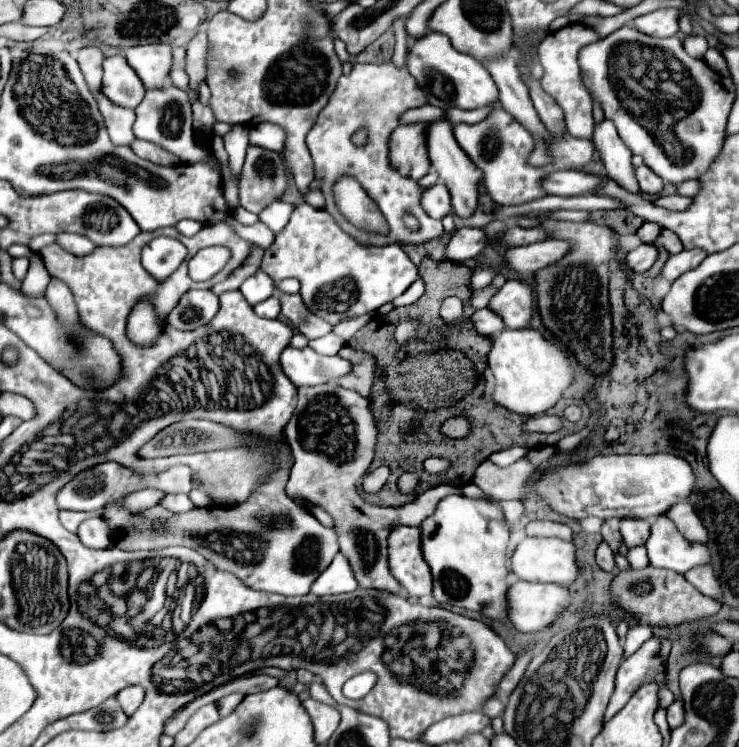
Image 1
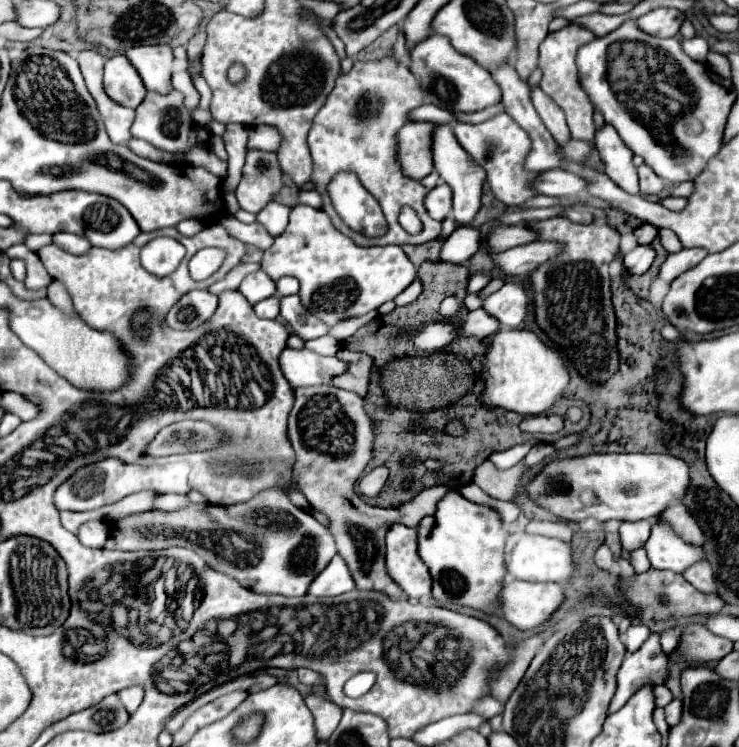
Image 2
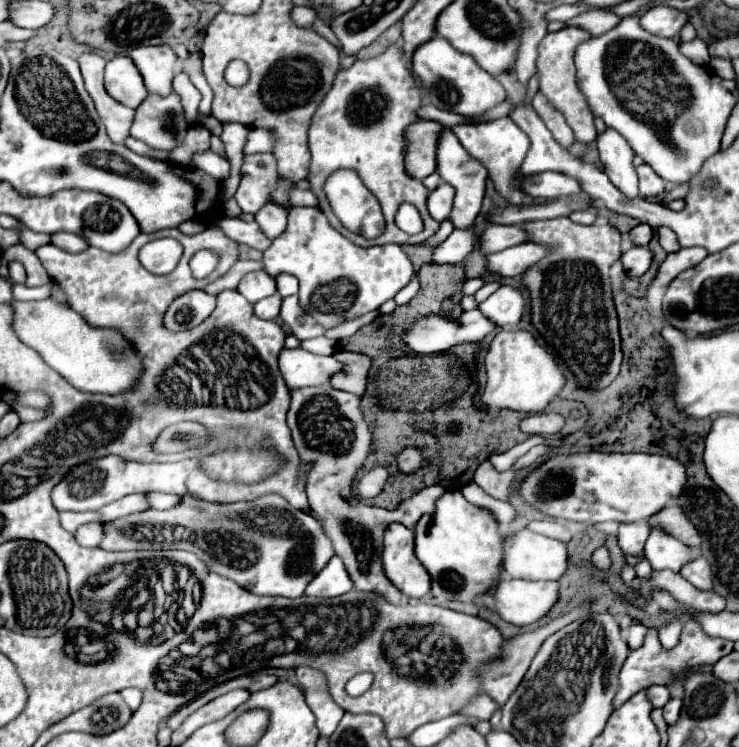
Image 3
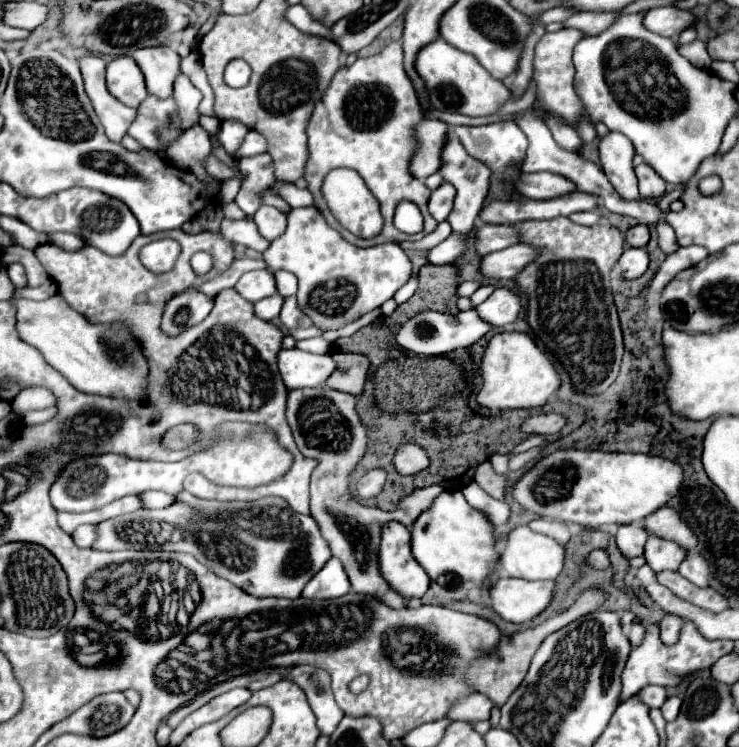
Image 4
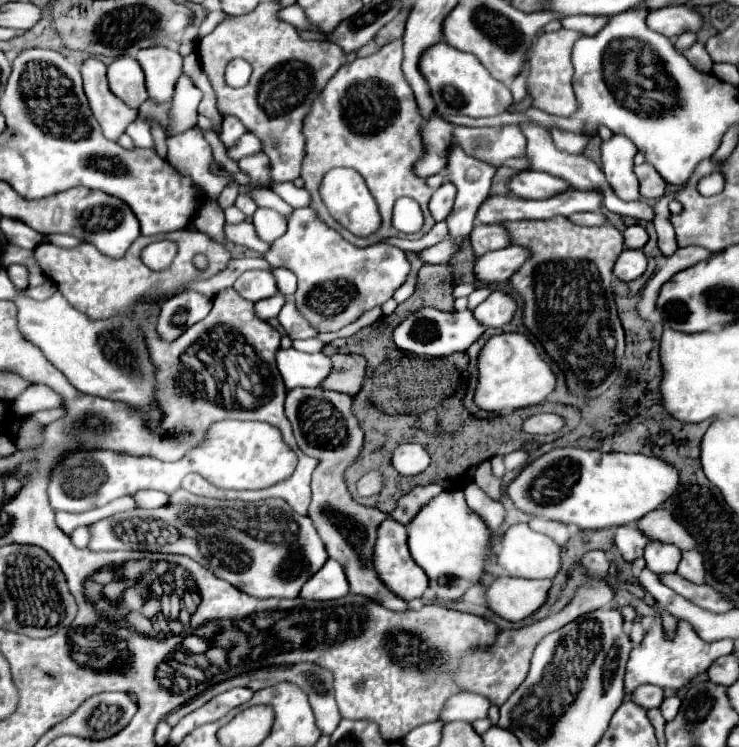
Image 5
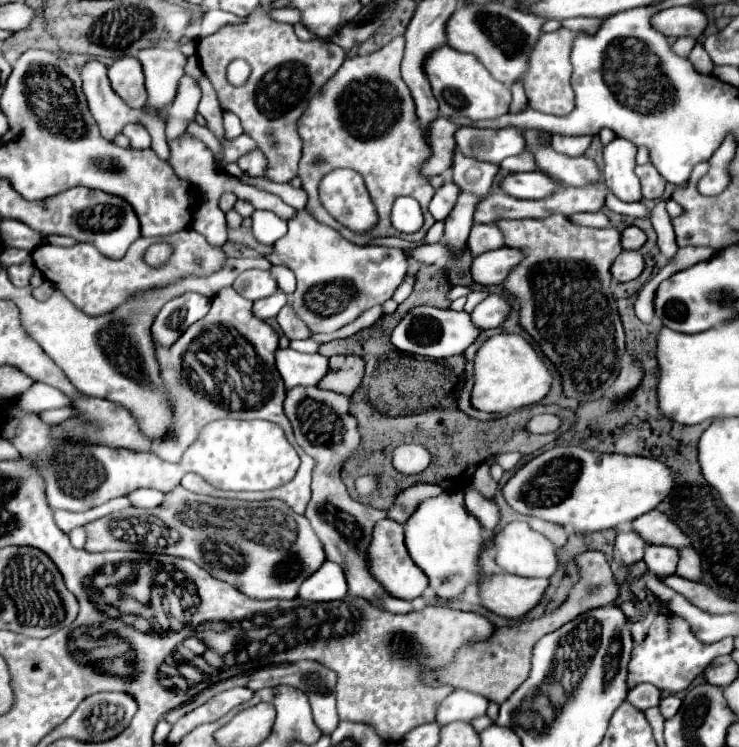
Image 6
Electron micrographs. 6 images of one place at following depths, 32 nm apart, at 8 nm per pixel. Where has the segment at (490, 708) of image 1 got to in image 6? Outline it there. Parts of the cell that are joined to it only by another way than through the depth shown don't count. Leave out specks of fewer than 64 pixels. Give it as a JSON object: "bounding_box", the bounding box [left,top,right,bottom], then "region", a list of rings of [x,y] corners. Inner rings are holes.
{"bounding_box":[436,690,486,726],"region":[[[454,690],[448,698],[442,700],[442,704],[438,706],[438,714],[436,714],[436,722],[440,726],[456,722],[456,720],[464,720],[470,722],[474,718],[480,718],[486,714],[486,698],[480,694],[472,694],[468,690]]]}

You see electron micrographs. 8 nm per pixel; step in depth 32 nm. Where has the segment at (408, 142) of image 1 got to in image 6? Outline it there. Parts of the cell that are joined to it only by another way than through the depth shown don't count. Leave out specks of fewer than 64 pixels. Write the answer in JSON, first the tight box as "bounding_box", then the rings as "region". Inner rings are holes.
{"bounding_box":[420,118,456,178],"region":[[[436,118],[432,120],[432,126],[428,126],[428,146],[432,150],[430,158],[420,166],[420,174],[430,178],[436,174],[446,174],[452,164],[452,154],[456,148],[454,132],[456,124],[448,118]]]}

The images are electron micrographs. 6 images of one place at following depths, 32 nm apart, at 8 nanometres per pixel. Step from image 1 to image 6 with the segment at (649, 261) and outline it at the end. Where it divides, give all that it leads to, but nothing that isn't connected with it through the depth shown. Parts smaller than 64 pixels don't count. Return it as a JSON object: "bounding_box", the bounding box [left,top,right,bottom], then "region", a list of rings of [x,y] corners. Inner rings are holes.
{"bounding_box":[612,250,644,282],"region":[[[624,250],[612,264],[612,276],[616,282],[630,282],[644,270],[644,258],[638,250]]]}

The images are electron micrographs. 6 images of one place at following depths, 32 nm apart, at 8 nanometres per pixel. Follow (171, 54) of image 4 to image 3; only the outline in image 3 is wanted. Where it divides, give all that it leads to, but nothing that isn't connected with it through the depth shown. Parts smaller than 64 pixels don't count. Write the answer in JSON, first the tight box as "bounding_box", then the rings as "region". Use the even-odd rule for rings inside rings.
{"bounding_box":[128,46,176,96],"region":[[[144,46],[128,52],[136,68],[140,70],[146,90],[158,96],[168,96],[172,92],[176,54],[170,46]]]}

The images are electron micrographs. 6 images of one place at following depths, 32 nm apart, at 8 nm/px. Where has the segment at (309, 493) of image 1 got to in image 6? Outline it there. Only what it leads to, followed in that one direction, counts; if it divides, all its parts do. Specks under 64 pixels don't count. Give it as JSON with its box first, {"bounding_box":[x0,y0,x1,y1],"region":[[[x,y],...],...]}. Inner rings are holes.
{"bounding_box":[284,386,442,614],"region":[[[296,386],[286,392],[284,412],[286,412],[288,420],[292,422],[296,442],[308,456],[312,456],[316,460],[316,466],[312,472],[312,500],[306,508],[306,518],[310,520],[314,532],[318,534],[320,542],[324,544],[326,558],[332,562],[338,562],[342,566],[346,580],[348,580],[348,594],[366,598],[374,606],[384,608],[394,614],[412,612],[410,602],[394,598],[368,572],[368,544],[372,540],[372,528],[378,520],[392,518],[392,520],[404,524],[426,498],[438,496],[442,492],[442,488],[438,484],[416,484],[414,488],[408,488],[404,494],[399,494],[394,502],[394,508],[386,511],[360,504],[350,498],[344,482],[340,478],[344,464],[356,454],[356,450],[360,446],[360,430],[358,430],[356,418],[350,414],[350,398],[344,394],[316,388],[316,386]]]}

